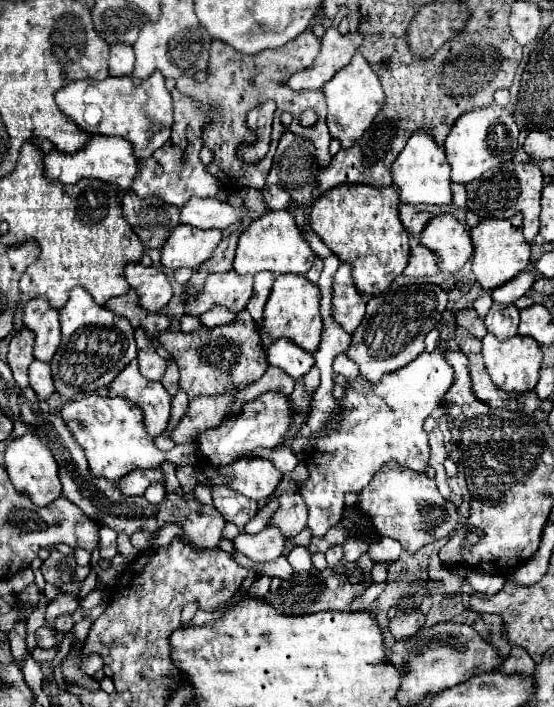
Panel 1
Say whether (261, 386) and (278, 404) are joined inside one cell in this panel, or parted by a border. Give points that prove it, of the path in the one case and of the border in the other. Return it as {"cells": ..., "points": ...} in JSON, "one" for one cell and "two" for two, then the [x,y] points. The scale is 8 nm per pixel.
{"cells":"two","points":[[227,418],[235,416],[237,412],[241,411],[242,405],[257,399],[268,391],[277,391],[279,394],[288,396]]}

